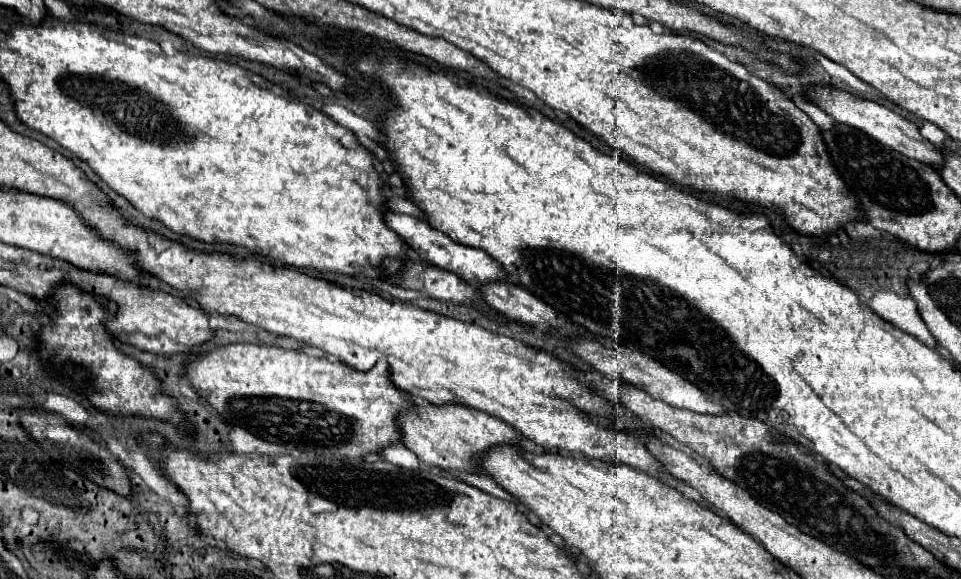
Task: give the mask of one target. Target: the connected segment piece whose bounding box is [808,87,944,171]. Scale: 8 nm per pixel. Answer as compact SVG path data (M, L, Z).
M814 87L812 93L808 95L808 99L818 105L820 109L824 109L828 115L832 115L838 123L846 123L850 127L856 127L864 133L868 133L870 137L874 137L876 141L880 141L882 145L886 147L892 147L894 151L900 151L902 155L908 155L912 159L918 159L922 163L930 163L936 171L942 171L944 167L944 153L934 147L928 139L924 139L918 131L918 127L904 119L902 115L874 103L874 101L866 101L866 99L860 99L860 97L854 97L854 95L848 95L848 93L842 93L842 91L836 91L836 89L830 89L830 87Z

